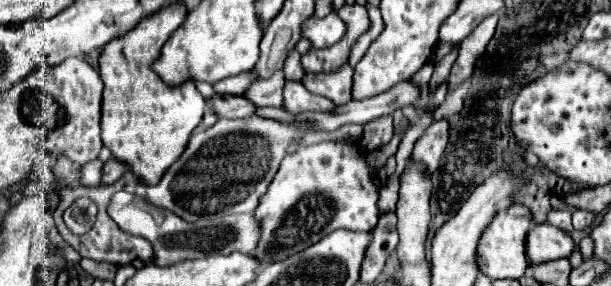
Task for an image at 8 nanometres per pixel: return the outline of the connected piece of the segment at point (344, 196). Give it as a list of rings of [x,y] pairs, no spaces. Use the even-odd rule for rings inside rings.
[[[320,142],[310,148],[296,150],[292,154],[286,154],[286,158],[280,162],[280,168],[270,182],[266,194],[260,198],[254,218],[260,224],[260,240],[252,256],[262,266],[282,262],[288,256],[294,256],[310,244],[320,242],[324,236],[328,236],[334,230],[354,230],[354,232],[370,232],[378,222],[378,188],[372,182],[372,168],[366,164],[366,152],[360,146],[348,146],[338,142]]]

